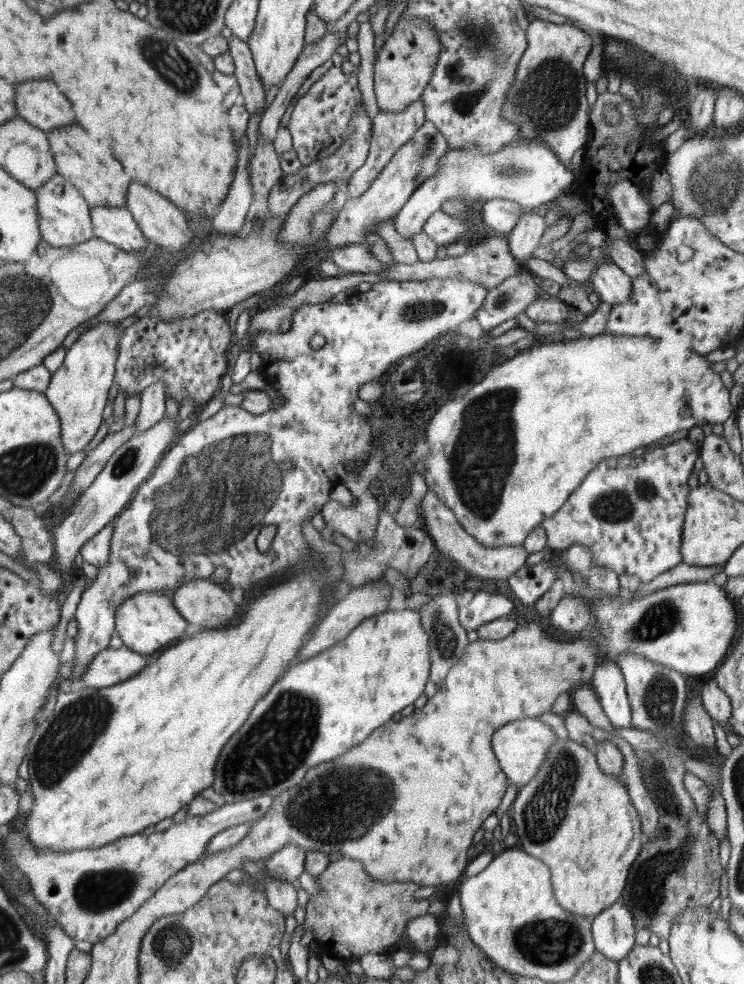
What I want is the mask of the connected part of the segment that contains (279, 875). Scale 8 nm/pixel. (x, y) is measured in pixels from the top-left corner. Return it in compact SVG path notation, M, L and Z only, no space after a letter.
M288 843L267 859L265 873L273 879L292 883L305 871L306 850Z

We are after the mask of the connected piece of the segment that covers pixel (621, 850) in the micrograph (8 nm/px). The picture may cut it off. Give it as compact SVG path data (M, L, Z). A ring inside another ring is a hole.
M557 737L532 782L528 782L518 792L512 804L512 818L520 842L538 842L520 846L528 854L548 864L548 868L552 870L551 883L556 900L566 912L592 919L620 900L633 862L643 847L641 818L628 796L625 784L619 776L610 777L604 774L597 763L597 756L589 748L571 738L565 740ZM564 818L568 818L568 826L552 834L552 828L556 828L558 822L562 822Z

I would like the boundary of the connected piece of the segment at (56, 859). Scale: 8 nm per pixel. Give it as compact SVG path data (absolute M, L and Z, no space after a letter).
M274 797L225 804L202 816L187 816L164 832L126 836L97 849L52 852L37 848L26 832L2 829L5 856L27 877L34 898L51 914L66 936L74 941L98 943L108 939L121 923L147 902L155 892L184 867L198 861L210 840L232 826L262 818L270 810Z

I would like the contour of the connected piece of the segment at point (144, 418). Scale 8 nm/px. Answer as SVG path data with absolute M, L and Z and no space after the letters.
M156 381L142 391L141 407L136 419L135 434L154 426L165 414L165 382Z

